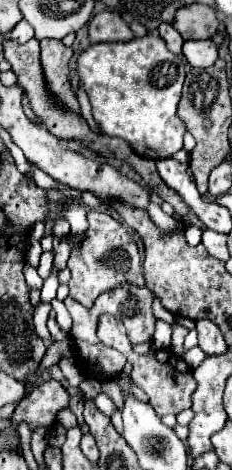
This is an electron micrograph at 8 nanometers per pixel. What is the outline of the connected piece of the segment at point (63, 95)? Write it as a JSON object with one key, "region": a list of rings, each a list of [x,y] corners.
{"region":[[[43,39],[41,41],[41,65],[45,69],[45,79],[49,81],[51,93],[69,109],[79,111],[79,103],[75,91],[69,81],[69,59],[73,57],[73,49],[65,47],[59,39]]]}

